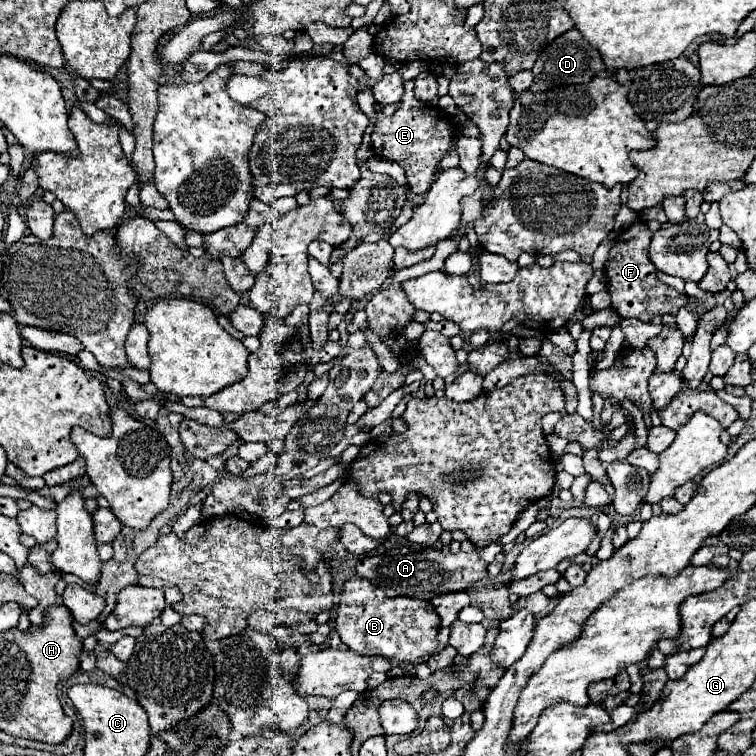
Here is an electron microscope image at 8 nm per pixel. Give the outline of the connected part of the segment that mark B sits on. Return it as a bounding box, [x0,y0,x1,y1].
[334,577,440,663]

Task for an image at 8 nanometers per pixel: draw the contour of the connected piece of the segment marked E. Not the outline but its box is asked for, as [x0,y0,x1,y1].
[372,81,456,195]

